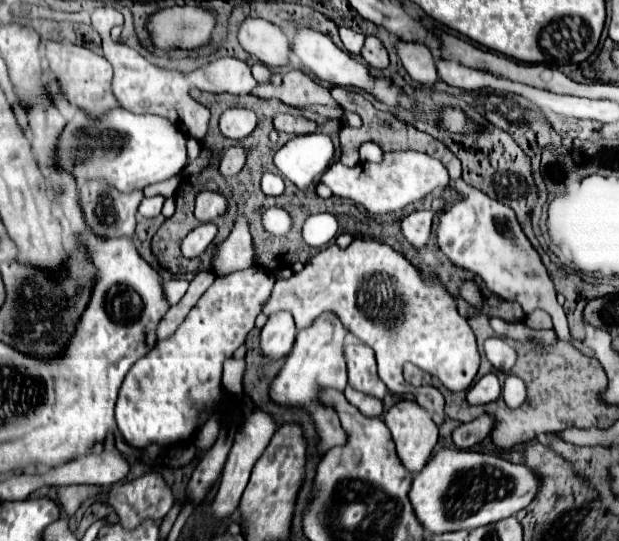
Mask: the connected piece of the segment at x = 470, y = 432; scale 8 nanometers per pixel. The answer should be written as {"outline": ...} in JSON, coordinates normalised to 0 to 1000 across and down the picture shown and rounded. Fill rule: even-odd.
{"outline":[[[780,767],[761,782],[748,782],[732,797],[732,815],[740,828],[761,830],[790,804],[793,786],[796,774],[790,767]]]}

